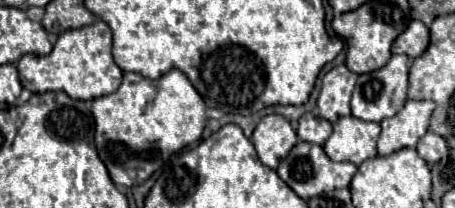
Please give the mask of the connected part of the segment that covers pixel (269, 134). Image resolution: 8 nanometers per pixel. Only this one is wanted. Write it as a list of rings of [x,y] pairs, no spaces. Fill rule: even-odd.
[[[269,114],[261,118],[251,140],[255,144],[259,160],[275,170],[295,146],[297,134],[281,114]]]

